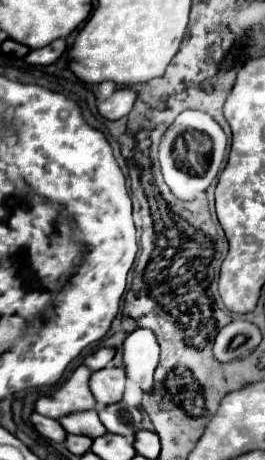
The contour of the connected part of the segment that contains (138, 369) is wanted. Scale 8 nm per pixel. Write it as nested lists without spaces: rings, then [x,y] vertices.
[[[135,330],[127,336],[125,344],[125,370],[127,378],[131,378],[135,384],[143,388],[143,392],[151,394],[153,390],[153,374],[159,366],[159,344],[155,340],[155,334],[151,330]]]

